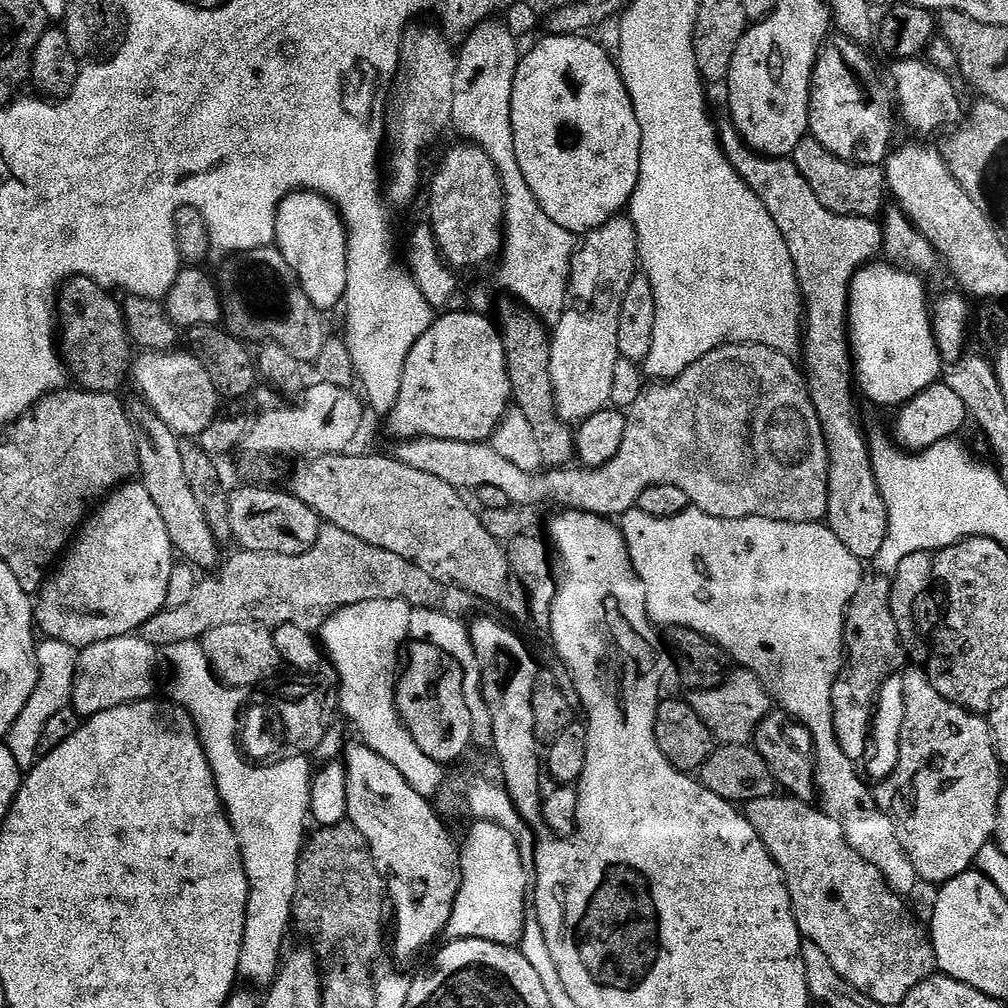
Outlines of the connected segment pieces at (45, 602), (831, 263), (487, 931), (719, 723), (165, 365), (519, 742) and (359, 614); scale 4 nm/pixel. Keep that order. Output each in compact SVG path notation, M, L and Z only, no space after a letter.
M125 482L89 515L78 535L71 541L70 547L63 553L62 559L55 565L54 571L44 581L34 600L35 627L41 633L44 631L43 635L47 639L66 642L77 650L90 646L94 642L106 642L110 638L133 635L150 618L154 618L154 614L164 611L166 607L166 590L170 586L173 563L174 549L170 542L170 534L166 534L166 522L162 522L162 514L158 514L158 506L154 506L154 501L150 498L150 493L146 491L146 486L142 482Z
M725 122L723 125L721 123L718 128L718 135L720 137L720 148L724 151L724 157L728 159L730 166L734 166L734 170L738 170L738 174L744 179L746 186L750 186L750 190L754 190L754 194L758 194L758 198L762 198L762 206L766 206L766 210L770 210L770 218L774 218L774 226L778 226L778 230L782 230L782 238L786 238L786 246L790 250L790 258L794 262L794 270L796 271L796 277L800 283L800 297L804 299L805 314L804 335L802 337L802 357L804 356L804 364L802 360L802 368L806 373L808 392L812 395L814 410L818 414L818 422L822 426L822 434L826 438L826 454L828 455L827 526L838 538L838 542L842 542L842 546L846 546L846 550L850 550L850 554L854 554L861 562L871 561L878 554L878 550L882 550L882 542L886 542L888 511L886 510L886 502L878 490L878 482L874 478L872 459L870 458L870 450L868 449L869 437L866 435L866 432L864 436L864 428L860 425L860 412L856 409L857 393L854 391L854 357L848 338L848 287L852 284L852 279L856 277L857 272L859 272L865 264L873 263L873 261L881 255L884 246L883 227L881 227L875 219L867 220L861 216L839 216L830 210L826 210L826 206L822 206L822 202L818 202L818 198L814 198L814 190L810 190L810 185L806 183L806 178L802 178L802 174L798 174L798 166L794 166L794 162L791 158L763 156L762 153L755 152L754 149L748 147L748 143L740 137L740 132L737 130L735 124Z
M476 822L468 832L468 841L462 844L462 851L458 856L460 869L460 889L454 902L454 910L446 929L448 940L485 940L495 944L509 946L519 945L524 933L524 918L526 909L524 903L530 900L530 876L526 873L526 866L520 858L519 846L516 838L506 829L497 825Z
M741 667L729 671L727 680L717 688L696 690L691 695L687 697L688 705L702 722L706 722L706 730L710 730L713 741L720 744L752 744L752 735L758 730L762 718L766 718L774 708L768 685Z
M187 351L144 352L134 360L134 380L136 388L145 404L151 408L170 430L181 438L198 438L206 426L218 415L216 403L218 397L214 390L214 382L210 382L210 374L198 362L198 358Z
M496 620L471 621L470 635L480 667L480 689L493 722L493 742L490 748L492 752L496 751L496 760L500 763L501 774L504 775L503 788L516 802L521 799L520 792L516 788L536 788L540 784L540 776L542 780L542 760L541 757L540 760L536 757L538 741L532 730L532 682L534 679L532 652L518 637Z
M371 600L358 602L354 606L346 606L338 610L323 626L318 629L318 639L323 651L332 655L336 663L334 669L338 677L338 708L350 723L356 727L359 739L367 748L374 750L374 754L382 754L406 782L418 794L428 797L428 788L432 788L432 776L436 776L434 758L422 754L418 742L410 734L410 730L400 721L400 712L396 709L396 682L402 668L402 649L409 643L410 614L414 609L404 600Z

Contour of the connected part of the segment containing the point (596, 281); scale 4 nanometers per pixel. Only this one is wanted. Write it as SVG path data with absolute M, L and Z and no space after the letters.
M624 214L614 217L613 220L607 220L593 232L587 233L579 241L576 251L572 253L568 304L564 307L562 318L551 333L550 378L553 396L556 399L556 413L562 420L579 422L609 407L614 366L620 360L618 314L622 314L622 298L626 298L627 287L638 275L639 264L638 234L631 219Z

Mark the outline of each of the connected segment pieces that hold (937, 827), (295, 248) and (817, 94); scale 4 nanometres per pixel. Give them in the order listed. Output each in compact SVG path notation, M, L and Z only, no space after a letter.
M905 667L902 672L905 690L905 720L902 722L900 734L900 753L898 754L898 764L894 767L893 773L885 780L879 781L875 785L874 795L876 804L890 818L890 822L896 827L896 833L900 839L900 844L904 848L908 861L914 866L917 877L928 884L943 886L954 878L958 878L964 872L969 871L975 865L978 854L995 837L997 816L999 814L999 796L1002 787L1000 780L1000 767L1002 761L996 755L996 743L992 740L992 729L989 721L983 715L970 712L966 708L960 708L957 704L950 703L938 690L932 685L932 680L923 667L911 668Z
M307 190L283 197L276 208L274 244L315 308L327 310L343 301L348 281L348 232L332 201Z
M839 34L829 35L820 47L812 71L808 130L838 158L851 164L883 165L893 147L892 92L880 81L875 62L864 51L861 45Z

